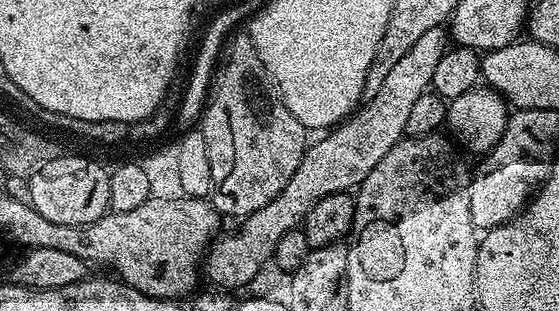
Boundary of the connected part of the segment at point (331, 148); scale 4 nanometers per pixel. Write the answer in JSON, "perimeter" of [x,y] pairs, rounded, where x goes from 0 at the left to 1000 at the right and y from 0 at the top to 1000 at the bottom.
{"perimeter":[[[792,87],[762,96],[726,177],[691,238],[683,280],[669,315],[651,322],[621,386],[601,402],[572,453],[553,460],[544,479],[540,521],[526,547],[526,572],[469,675],[451,682],[428,711],[424,746],[388,756],[369,801],[361,875],[372,884],[374,916],[394,932],[442,929],[449,897],[462,881],[472,846],[494,817],[494,781],[504,752],[524,743],[542,711],[562,650],[606,617],[628,621],[705,482],[714,450],[725,447],[726,392],[741,328],[773,280],[776,222],[791,199],[791,174],[805,151],[803,119]]]}

